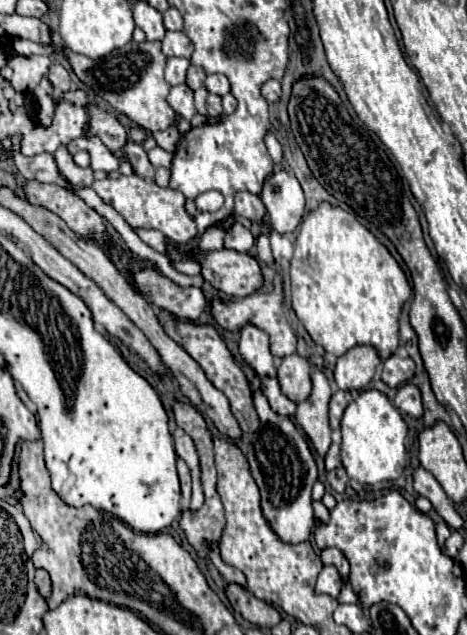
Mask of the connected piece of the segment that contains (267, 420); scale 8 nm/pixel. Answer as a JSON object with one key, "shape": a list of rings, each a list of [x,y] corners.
{"shape":[[[262,391],[254,395],[254,405],[260,419],[260,427],[250,437],[246,457],[250,463],[250,471],[260,487],[264,517],[268,519],[270,527],[280,535],[282,541],[286,543],[308,541],[312,527],[316,523],[312,497],[310,497],[312,487],[318,479],[316,461],[298,427],[290,421],[290,417],[282,417],[274,413]]]}

